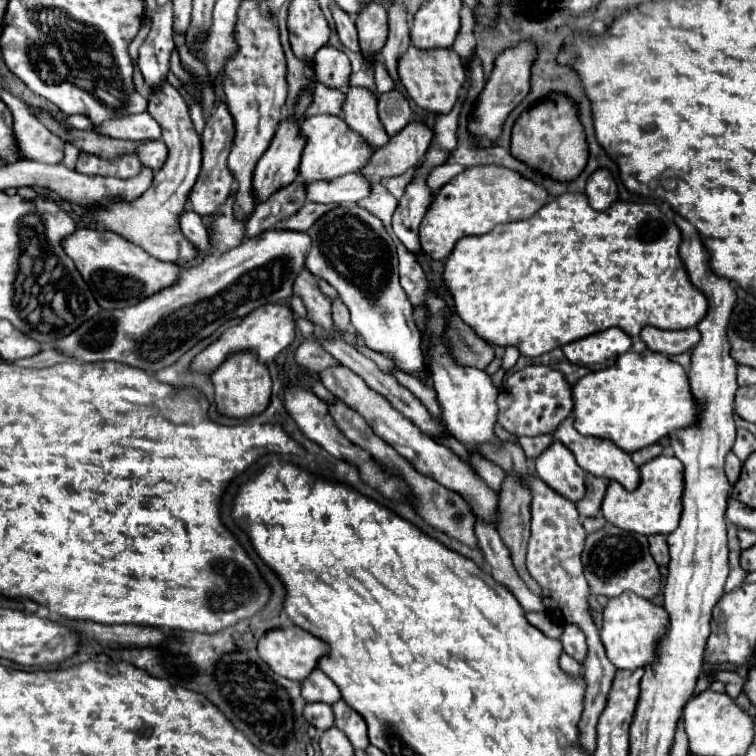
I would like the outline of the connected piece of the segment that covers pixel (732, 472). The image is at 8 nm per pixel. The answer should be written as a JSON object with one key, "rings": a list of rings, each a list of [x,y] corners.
{"rings":[[[730,451],[728,457],[726,457],[726,477],[728,477],[730,483],[734,483],[734,481],[738,479],[738,475],[740,475],[740,467],[742,467],[742,461]]]}

